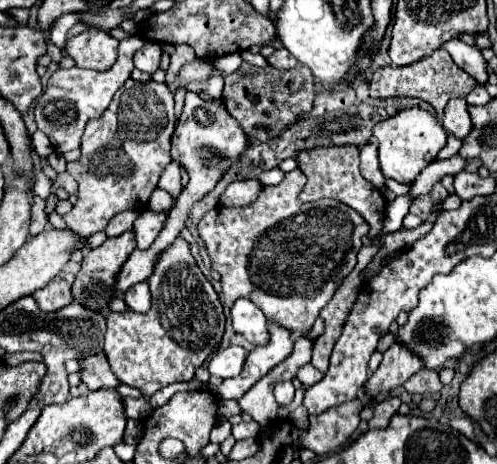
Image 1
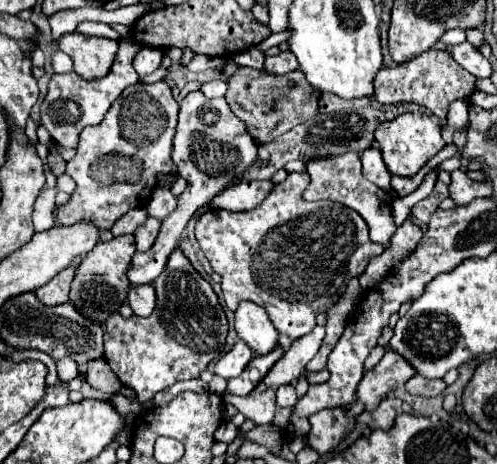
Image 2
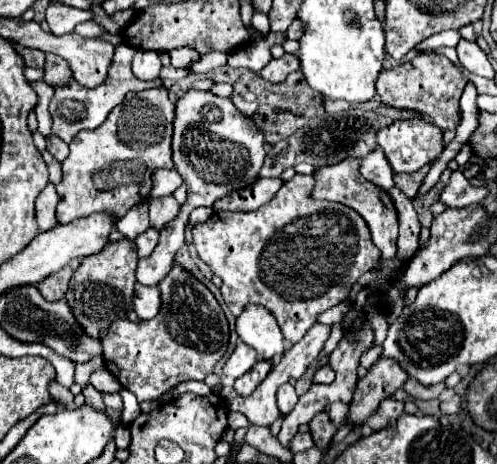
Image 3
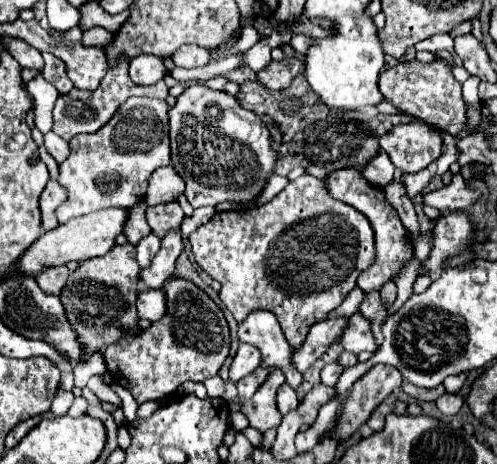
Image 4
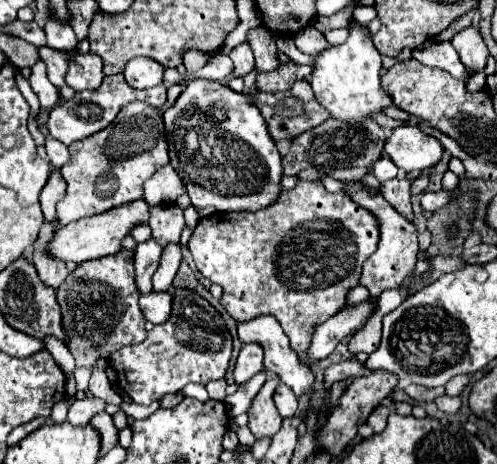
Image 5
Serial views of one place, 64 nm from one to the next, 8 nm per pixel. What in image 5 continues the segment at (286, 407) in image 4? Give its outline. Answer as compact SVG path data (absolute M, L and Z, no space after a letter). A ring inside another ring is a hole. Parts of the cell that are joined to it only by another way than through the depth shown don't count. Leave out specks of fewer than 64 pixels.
M280 384L274 392L274 402L276 402L276 408L280 412L282 418L288 418L288 416L294 416L296 410L298 410L298 402L296 402L296 396L294 392L286 386L286 384Z

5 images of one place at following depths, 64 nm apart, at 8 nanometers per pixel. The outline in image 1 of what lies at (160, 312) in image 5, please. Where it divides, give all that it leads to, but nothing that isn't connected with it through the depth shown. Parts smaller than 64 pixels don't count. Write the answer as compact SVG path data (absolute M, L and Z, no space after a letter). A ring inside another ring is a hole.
M138 282L132 288L128 288L128 292L124 294L124 302L130 310L136 312L146 312L148 304L150 304L150 292L148 292L148 282Z

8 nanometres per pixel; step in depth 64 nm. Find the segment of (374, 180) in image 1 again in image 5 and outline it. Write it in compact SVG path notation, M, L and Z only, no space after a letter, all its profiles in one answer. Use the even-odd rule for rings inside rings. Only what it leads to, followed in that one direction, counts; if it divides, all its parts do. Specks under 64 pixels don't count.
M382 154L380 160L376 160L376 162L372 164L370 174L382 184L382 182L386 182L386 180L390 180L390 178L396 178L398 168L396 168L396 164L394 164L386 154Z

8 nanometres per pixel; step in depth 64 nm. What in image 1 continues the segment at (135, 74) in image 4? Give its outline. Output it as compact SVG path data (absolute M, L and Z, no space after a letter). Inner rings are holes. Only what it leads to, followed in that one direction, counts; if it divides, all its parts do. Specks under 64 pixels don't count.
M146 42L144 48L140 48L134 54L134 64L136 64L138 70L152 74L152 72L158 70L160 56L162 56L162 48L158 44L154 44L154 42Z

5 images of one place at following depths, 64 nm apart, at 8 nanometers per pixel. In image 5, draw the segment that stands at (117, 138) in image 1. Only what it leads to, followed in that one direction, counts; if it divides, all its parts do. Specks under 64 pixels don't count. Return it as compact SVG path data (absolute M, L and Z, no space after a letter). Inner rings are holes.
M138 100L126 104L104 130L72 142L70 154L70 160L60 168L60 174L68 184L66 198L58 202L60 226L140 200L144 194L144 182L154 174L154 170L170 162L160 110Z

